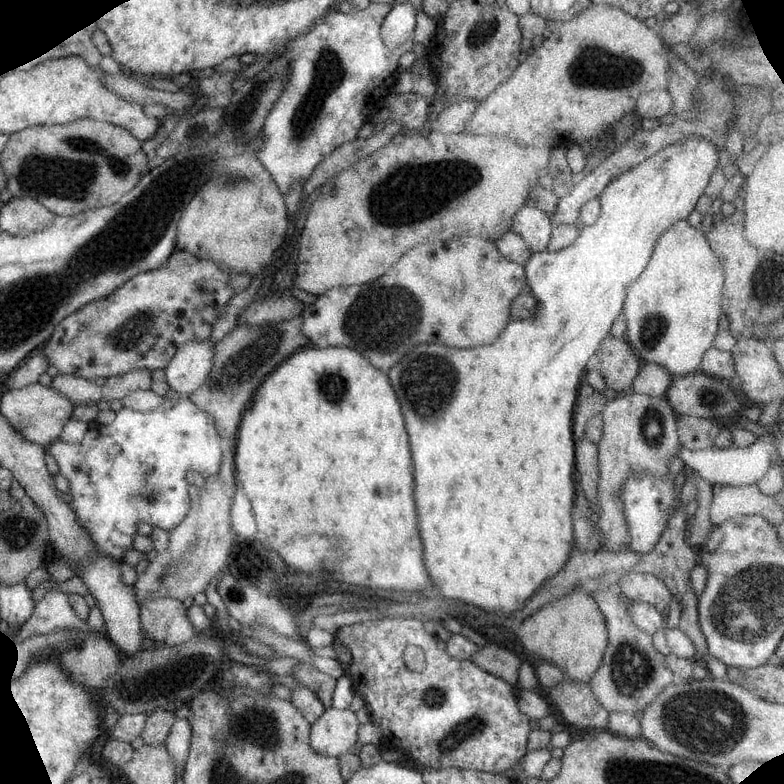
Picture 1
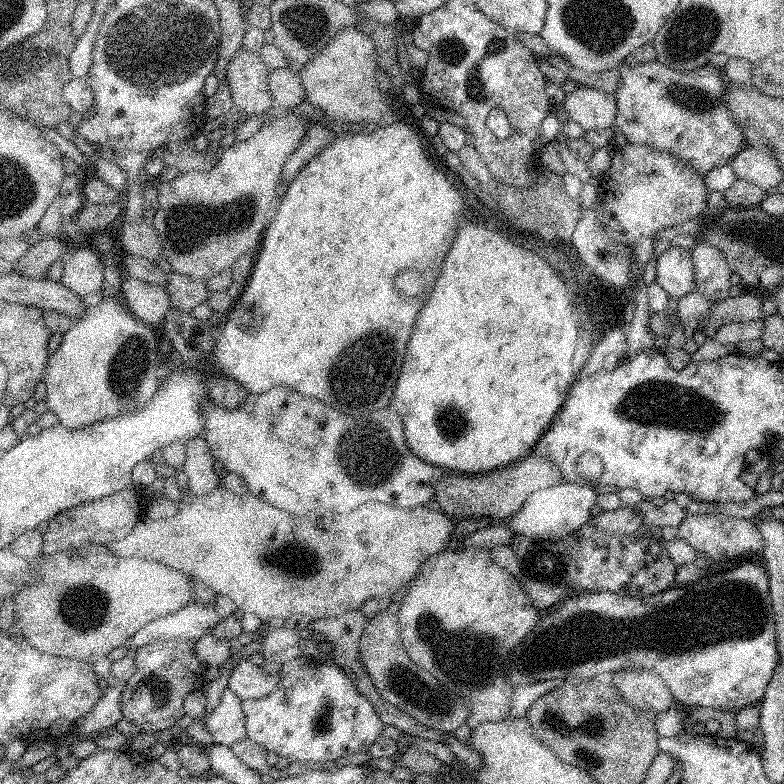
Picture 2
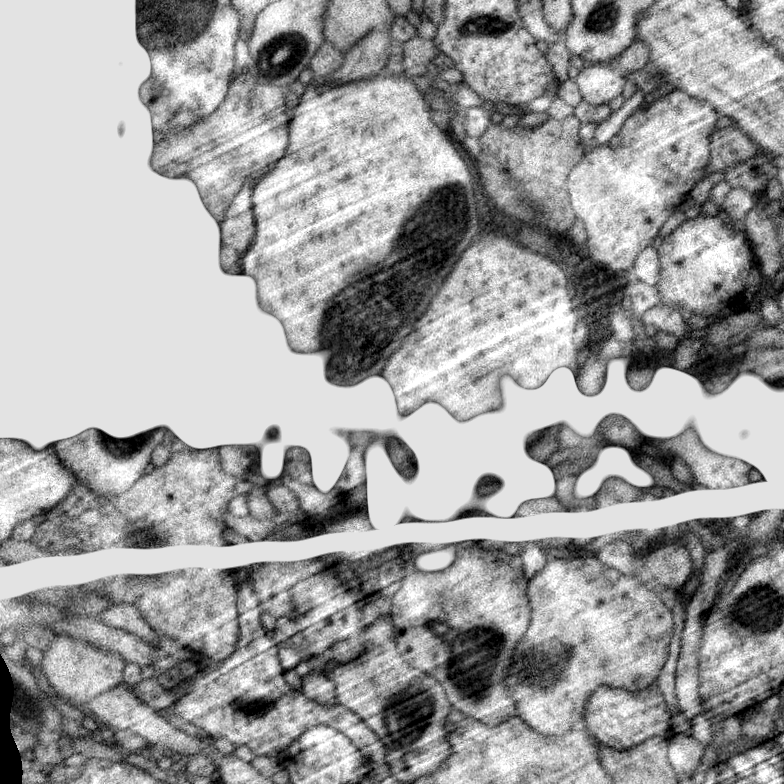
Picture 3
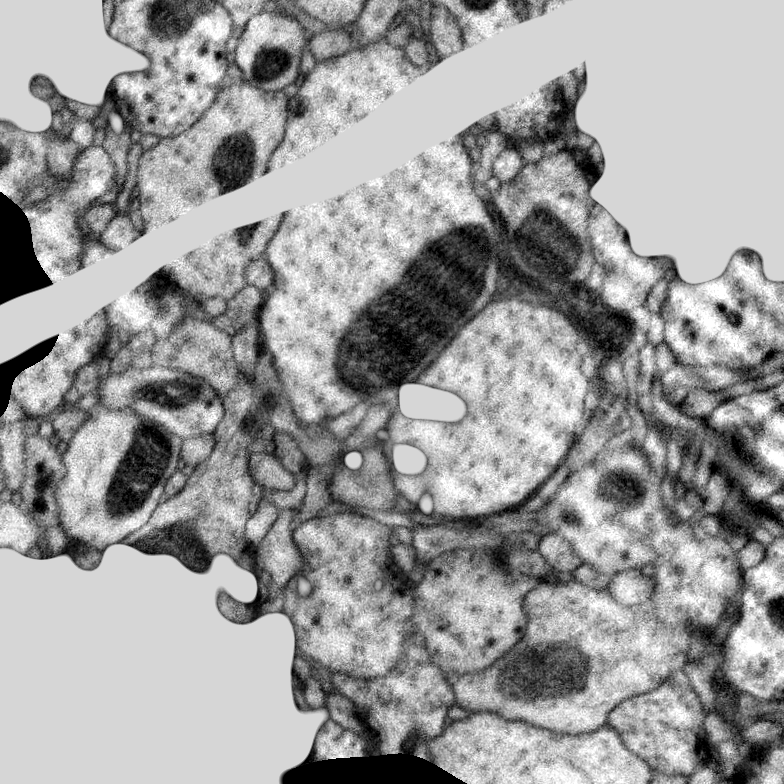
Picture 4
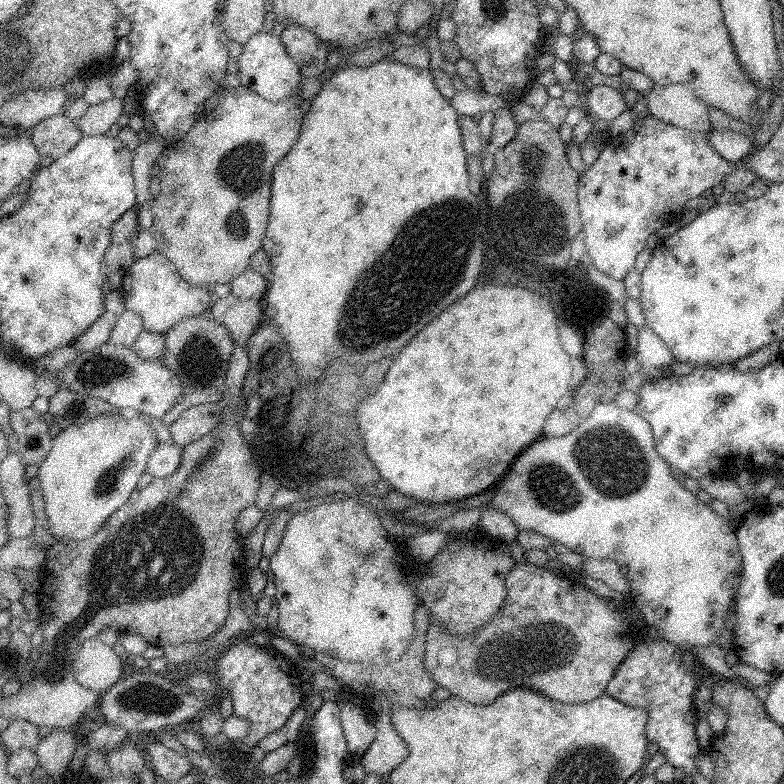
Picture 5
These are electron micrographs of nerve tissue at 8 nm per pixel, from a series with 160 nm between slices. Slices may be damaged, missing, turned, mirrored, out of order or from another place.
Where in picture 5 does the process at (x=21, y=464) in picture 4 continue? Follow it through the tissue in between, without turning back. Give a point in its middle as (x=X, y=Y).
(x=12, y=478)

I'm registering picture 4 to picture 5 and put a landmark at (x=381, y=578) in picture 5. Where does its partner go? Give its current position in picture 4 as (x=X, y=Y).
(x=392, y=597)

